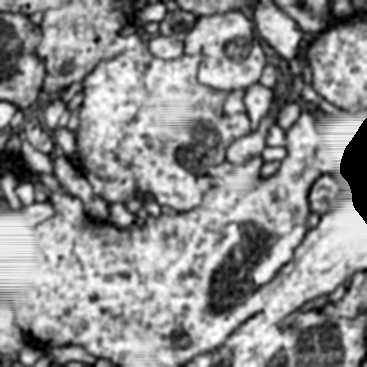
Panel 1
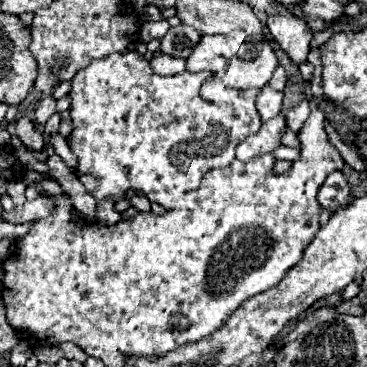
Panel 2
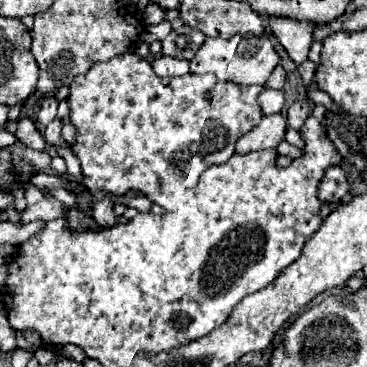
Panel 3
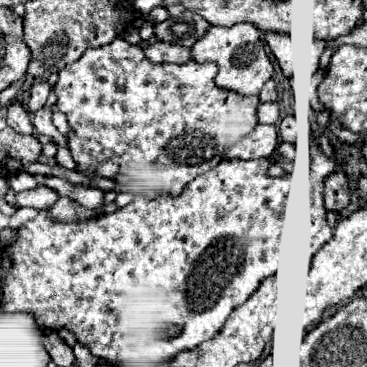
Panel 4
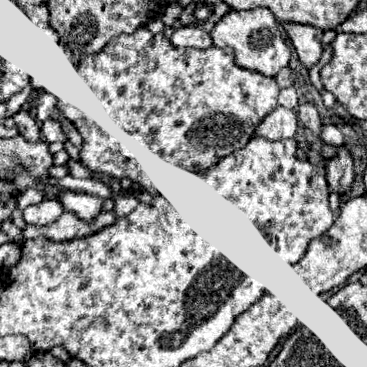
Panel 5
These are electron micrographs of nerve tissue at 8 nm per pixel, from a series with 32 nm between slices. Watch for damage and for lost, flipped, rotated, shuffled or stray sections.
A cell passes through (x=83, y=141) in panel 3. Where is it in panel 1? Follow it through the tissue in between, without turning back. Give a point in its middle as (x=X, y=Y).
(x=139, y=130)

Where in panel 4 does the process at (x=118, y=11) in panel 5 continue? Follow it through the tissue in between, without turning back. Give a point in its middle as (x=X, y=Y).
(x=69, y=17)

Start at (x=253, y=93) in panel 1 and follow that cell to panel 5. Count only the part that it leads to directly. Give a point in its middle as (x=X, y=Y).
(x=288, y=98)

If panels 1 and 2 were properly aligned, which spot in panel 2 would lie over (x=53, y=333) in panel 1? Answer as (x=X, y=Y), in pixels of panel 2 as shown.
(x=44, y=333)

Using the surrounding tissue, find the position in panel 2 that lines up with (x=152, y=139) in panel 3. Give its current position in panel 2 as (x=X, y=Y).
(x=151, y=136)

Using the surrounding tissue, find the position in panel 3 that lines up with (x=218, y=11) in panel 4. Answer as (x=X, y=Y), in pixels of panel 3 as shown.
(x=217, y=23)

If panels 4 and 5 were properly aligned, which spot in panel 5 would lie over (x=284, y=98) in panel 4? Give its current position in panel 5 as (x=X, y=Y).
(x=302, y=84)

